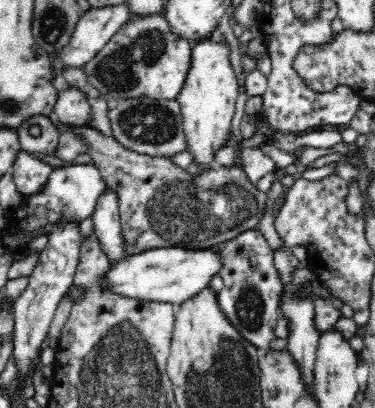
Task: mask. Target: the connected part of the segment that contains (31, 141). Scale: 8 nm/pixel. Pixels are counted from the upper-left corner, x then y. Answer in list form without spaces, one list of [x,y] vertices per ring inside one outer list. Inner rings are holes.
[[[31,116],[18,127],[20,147],[23,151],[32,154],[49,154],[56,156],[56,146],[61,132],[61,125],[55,125],[49,116]],[[39,126],[41,133],[39,136],[31,135],[29,128]]]

